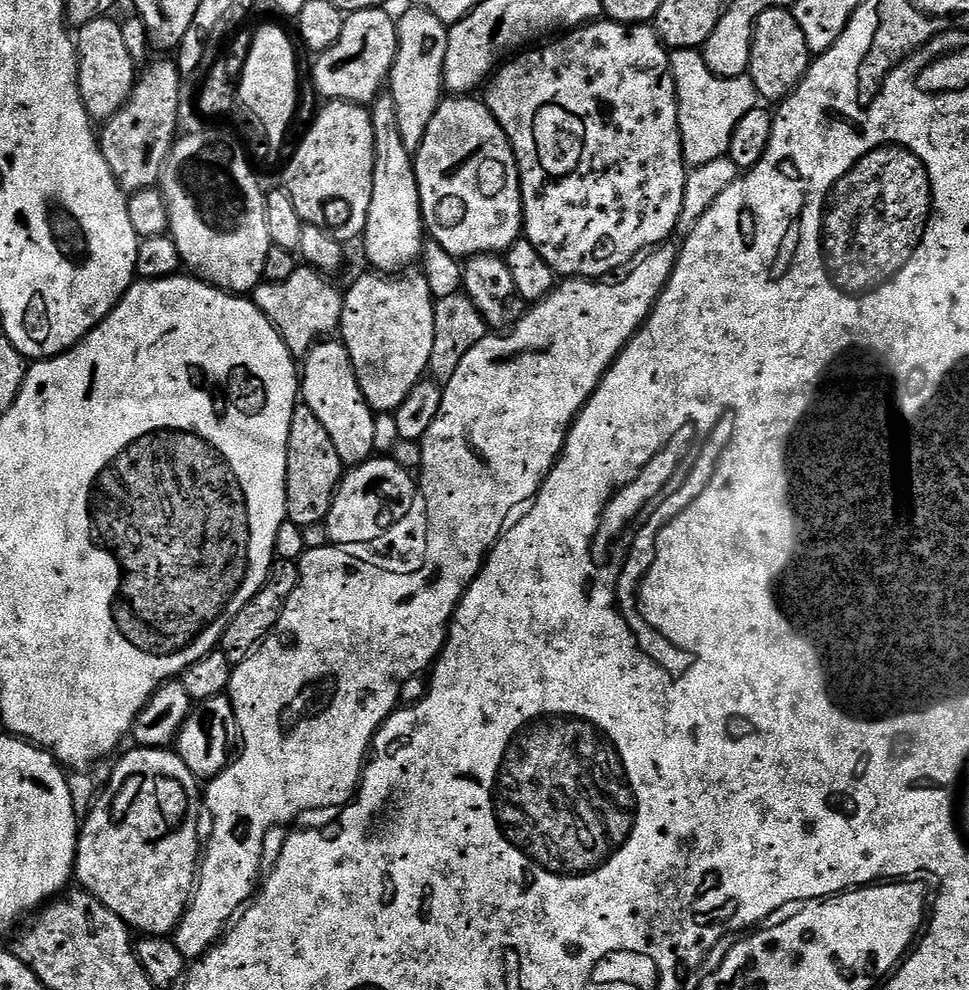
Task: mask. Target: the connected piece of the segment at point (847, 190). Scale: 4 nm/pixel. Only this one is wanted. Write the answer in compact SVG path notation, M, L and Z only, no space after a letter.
M881 146L875 148L870 154L866 154L855 165L855 171L852 176L848 176L844 180L844 184L840 184L840 188L836 188L836 196L832 196L832 212L828 212L828 277L832 283L842 292L849 294L864 294L869 290L875 289L881 284L888 283L896 273L900 272L900 264L904 264L904 256L908 256L908 248L912 248L912 244L916 244L916 236L920 236L920 224L928 221L932 210L932 187L928 181L928 172L924 168L924 163L918 159L916 155L908 148L899 146Z

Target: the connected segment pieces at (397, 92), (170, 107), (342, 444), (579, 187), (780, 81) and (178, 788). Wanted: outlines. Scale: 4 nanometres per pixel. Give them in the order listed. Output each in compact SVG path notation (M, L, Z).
M411 6L405 8L405 12L396 20L396 57L392 73L388 75L387 87L394 98L398 130L402 130L402 142L406 150L414 154L420 149L422 138L426 138L430 118L434 118L446 92L444 63L449 25L438 22L438 18L430 14L430 10Z
M168 60L151 64L147 65L149 68L145 72L143 69L139 73L130 98L122 106L122 110L103 121L101 128L104 129L99 129L98 132L102 154L126 194L159 185L164 163L172 153L173 143L178 136L176 111L180 108L180 69Z
M325 338L303 357L300 396L303 404L314 410L326 434L330 434L330 442L334 442L334 450L338 450L338 458L345 466L365 464L373 459L376 416L358 386L354 362L350 362L350 354L339 339Z
M607 18L571 29L567 34L548 43L521 51L515 58L509 59L491 77L487 85L489 88L486 103L508 135L508 141L512 143L512 153L516 156L516 165L520 171L520 197L524 207L523 235L532 243L534 250L538 250L538 254L546 258L557 277L604 278L607 277L604 276L607 272L612 272L623 264L631 265L641 254L671 241L672 231L675 233L680 223L682 194L684 184L688 181L689 169L685 165L682 150L676 80L670 67L670 52L660 43L655 27L648 24L619 24Z
M768 8L754 26L754 38L750 50L747 75L751 76L761 101L779 102L794 91L808 73L810 53L806 46L806 34L798 26L795 15L787 8Z
M133 747L133 752L128 752L112 768L112 788L99 793L94 801L94 807L87 816L83 817L82 827L78 832L76 841L76 867L74 869L75 879L80 879L79 887L91 896L97 896L122 922L128 925L129 929L146 936L168 936L175 933L180 919L184 917L184 910L188 907L189 899L194 891L196 877L198 875L198 861L202 856L202 832L200 836L199 820L202 820L202 788L196 776L182 762L182 758L176 755L175 751L168 748L141 748Z

